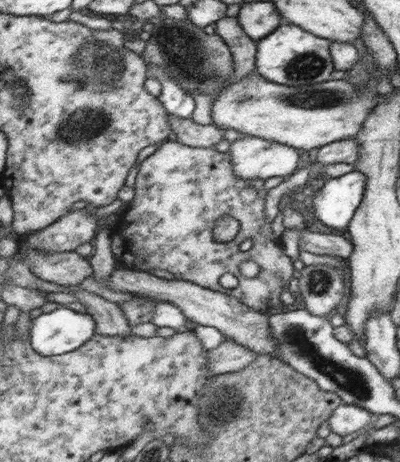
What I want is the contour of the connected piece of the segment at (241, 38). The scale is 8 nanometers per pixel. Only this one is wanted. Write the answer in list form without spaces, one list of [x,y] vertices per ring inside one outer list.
[[[221,18],[215,22],[214,34],[217,34],[230,48],[231,57],[234,61],[234,72],[226,84],[233,84],[243,76],[247,76],[249,72],[254,71],[254,55],[256,48],[253,42],[237,25],[236,18]]]

